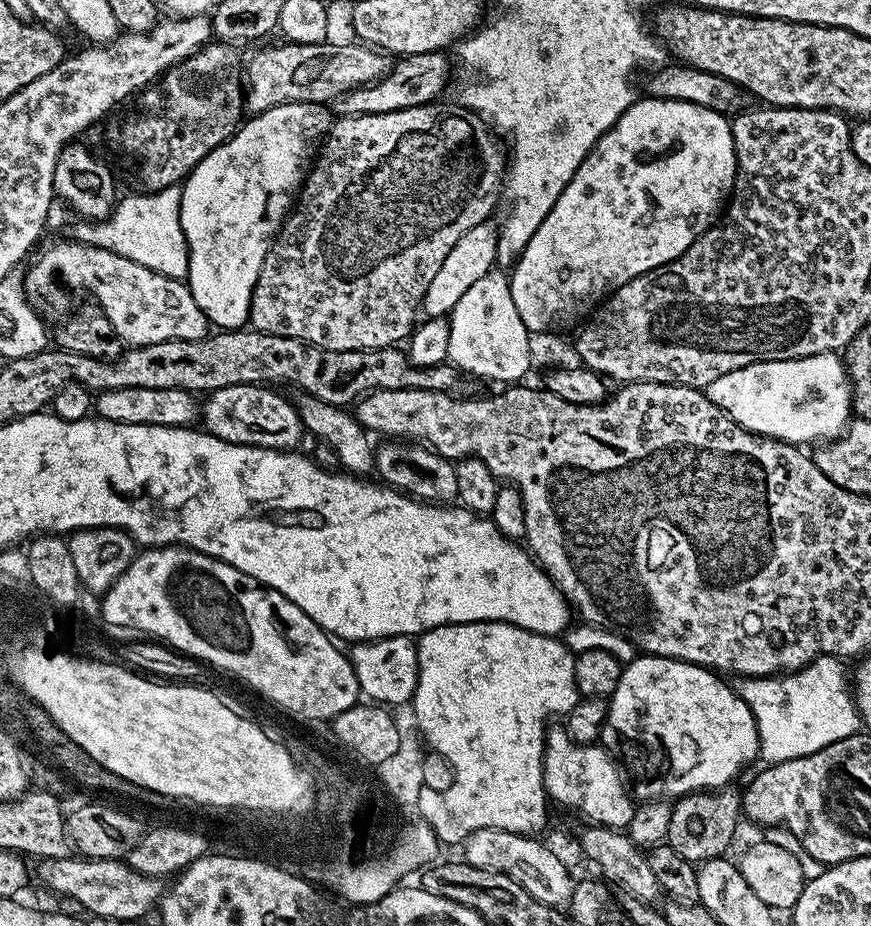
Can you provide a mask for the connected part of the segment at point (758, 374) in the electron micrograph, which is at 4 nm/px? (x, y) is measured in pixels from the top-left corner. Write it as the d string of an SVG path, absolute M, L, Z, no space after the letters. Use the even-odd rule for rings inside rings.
M836 352L799 356L796 360L760 360L757 364L730 370L730 374L722 374L722 378L714 378L706 391L708 397L746 431L797 446L831 442L843 436L854 412L848 370Z

